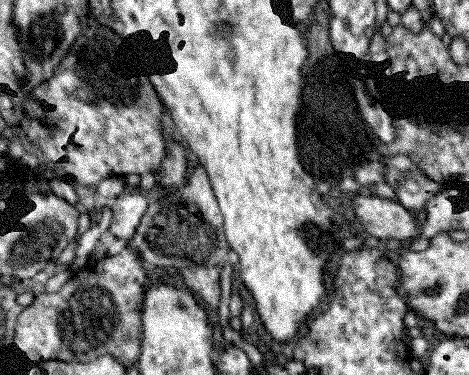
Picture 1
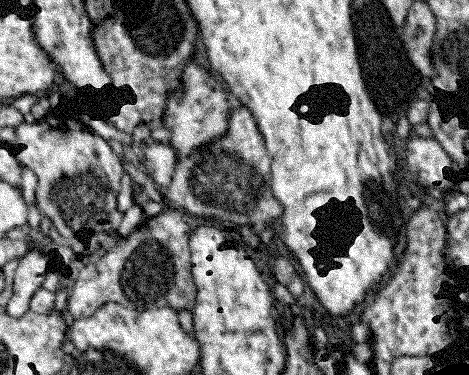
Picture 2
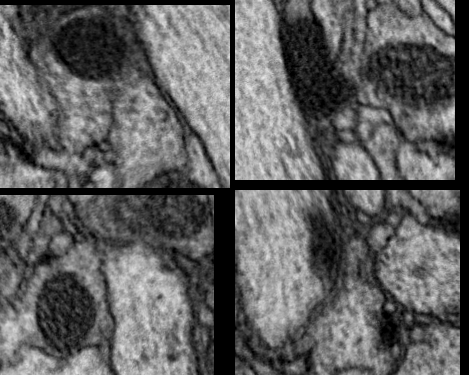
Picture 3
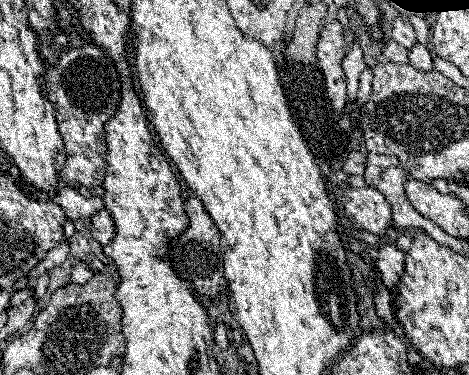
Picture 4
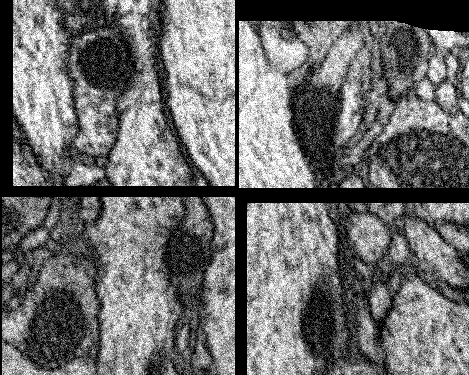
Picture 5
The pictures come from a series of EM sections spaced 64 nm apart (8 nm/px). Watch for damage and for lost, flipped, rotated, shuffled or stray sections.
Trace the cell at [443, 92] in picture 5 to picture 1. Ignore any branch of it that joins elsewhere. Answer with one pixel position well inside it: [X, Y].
[411, 19]

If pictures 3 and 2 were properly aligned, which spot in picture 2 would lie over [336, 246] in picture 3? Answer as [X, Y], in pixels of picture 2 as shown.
[401, 221]

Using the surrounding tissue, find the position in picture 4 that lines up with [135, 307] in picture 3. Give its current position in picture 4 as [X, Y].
[153, 331]

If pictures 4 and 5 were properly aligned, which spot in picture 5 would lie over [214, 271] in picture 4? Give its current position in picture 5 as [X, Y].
[196, 270]

